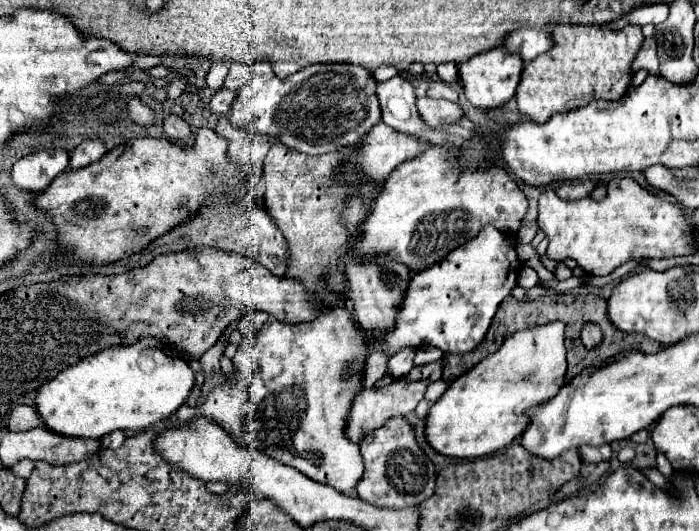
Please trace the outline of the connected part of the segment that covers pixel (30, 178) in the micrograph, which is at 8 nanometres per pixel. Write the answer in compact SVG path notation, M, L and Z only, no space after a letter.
M44 149L16 161L12 167L12 181L20 189L38 193L68 167L70 155L66 149Z

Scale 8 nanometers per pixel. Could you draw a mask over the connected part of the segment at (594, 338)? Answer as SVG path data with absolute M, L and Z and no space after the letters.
M596 325L584 327L584 331L582 331L582 341L586 343L588 349L596 347L596 343L600 343L600 327L596 327Z

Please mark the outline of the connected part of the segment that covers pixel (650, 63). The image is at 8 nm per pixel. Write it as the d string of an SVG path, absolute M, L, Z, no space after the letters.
M650 37L650 39L644 39L640 51L636 53L634 61L632 61L632 69L638 71L638 69L646 69L650 75L658 75L658 57L656 57L656 39Z

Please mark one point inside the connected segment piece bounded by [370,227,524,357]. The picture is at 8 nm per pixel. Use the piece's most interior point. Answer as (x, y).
(450, 306)

